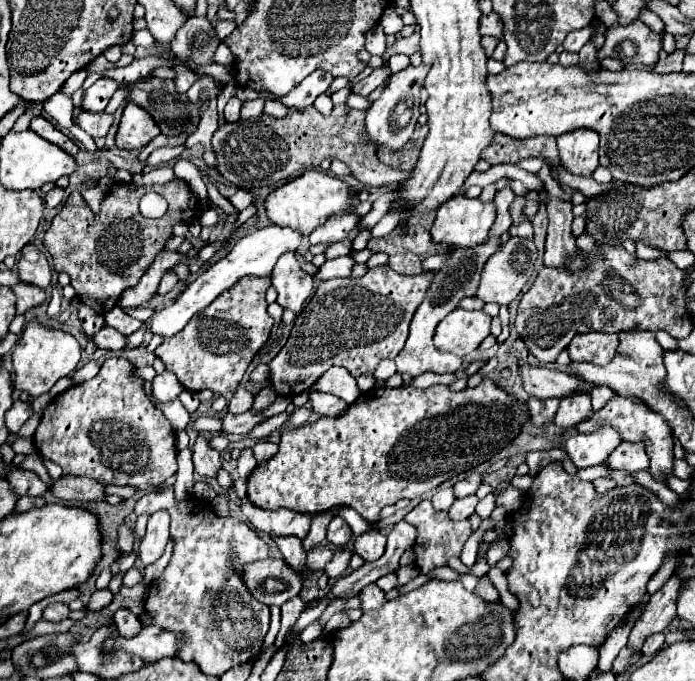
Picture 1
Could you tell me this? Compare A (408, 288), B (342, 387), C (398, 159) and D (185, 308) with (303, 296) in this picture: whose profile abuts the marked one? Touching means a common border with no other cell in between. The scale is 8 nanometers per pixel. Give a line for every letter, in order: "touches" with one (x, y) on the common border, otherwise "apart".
A: touches (308, 299)
B: apart
C: apart
D: touches (278, 259)

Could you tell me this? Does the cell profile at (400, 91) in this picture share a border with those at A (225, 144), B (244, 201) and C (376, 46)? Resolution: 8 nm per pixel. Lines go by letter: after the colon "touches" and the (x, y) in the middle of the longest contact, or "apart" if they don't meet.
A: touches (366, 131)
B: apart
C: apart

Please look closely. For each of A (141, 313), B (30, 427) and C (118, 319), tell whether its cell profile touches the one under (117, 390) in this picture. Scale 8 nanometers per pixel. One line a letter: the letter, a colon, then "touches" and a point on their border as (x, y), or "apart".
A: apart
B: touches (37, 426)
C: apart

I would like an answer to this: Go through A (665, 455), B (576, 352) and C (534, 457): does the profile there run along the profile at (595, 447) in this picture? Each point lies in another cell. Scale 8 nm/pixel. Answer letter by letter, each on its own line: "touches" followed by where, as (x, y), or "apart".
A: touches (599, 426)
B: apart
C: touches (569, 456)

